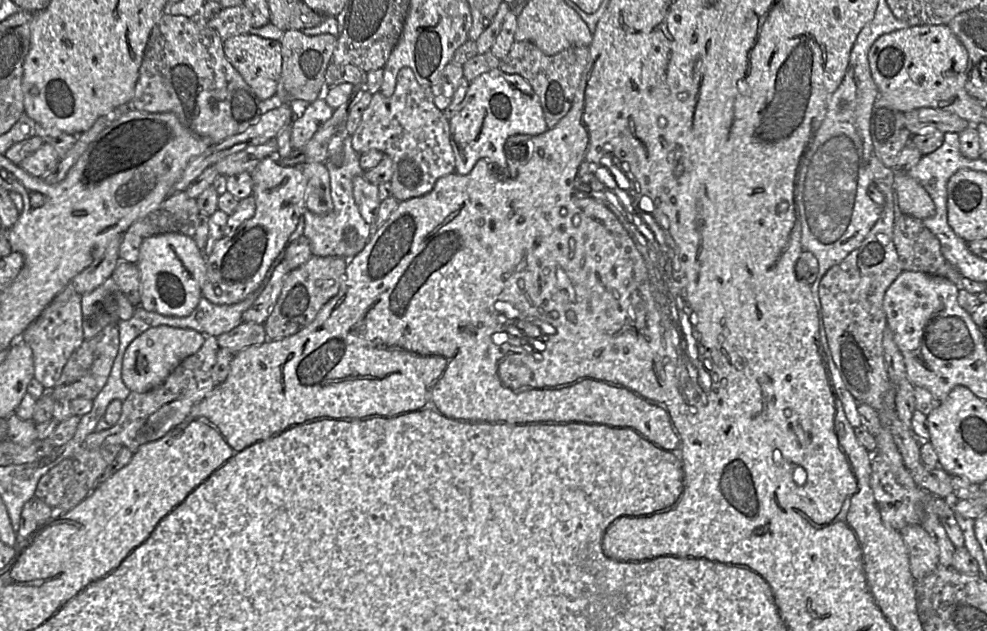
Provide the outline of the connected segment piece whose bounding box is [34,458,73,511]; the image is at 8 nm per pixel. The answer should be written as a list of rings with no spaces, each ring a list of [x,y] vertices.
[[[66,458],[40,478],[34,496],[57,511],[72,477],[73,462]]]

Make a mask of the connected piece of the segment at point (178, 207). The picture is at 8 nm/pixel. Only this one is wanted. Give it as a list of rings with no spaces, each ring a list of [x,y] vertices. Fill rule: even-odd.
[[[185,191],[171,193],[156,210],[123,233],[118,251],[120,261],[136,264],[140,245],[147,237],[175,232],[193,238],[198,215],[196,199],[189,197]]]

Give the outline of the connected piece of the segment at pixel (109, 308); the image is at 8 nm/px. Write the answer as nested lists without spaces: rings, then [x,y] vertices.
[[[110,276],[101,285],[81,296],[82,331],[84,339],[91,339],[109,324],[118,323],[118,296],[123,293]]]

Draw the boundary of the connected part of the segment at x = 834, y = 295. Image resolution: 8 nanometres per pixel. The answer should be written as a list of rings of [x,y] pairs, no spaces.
[[[875,154],[871,156],[868,166],[873,176],[873,184],[885,198],[882,213],[860,246],[823,276],[819,286],[819,299],[828,351],[844,387],[858,404],[867,404],[878,412],[880,422],[889,429],[906,468],[911,470],[922,464],[919,440],[911,430],[904,428],[896,414],[879,412],[883,410],[884,395],[891,387],[882,349],[883,333],[887,327],[883,299],[886,290],[903,272],[893,242],[895,171],[887,168]]]

